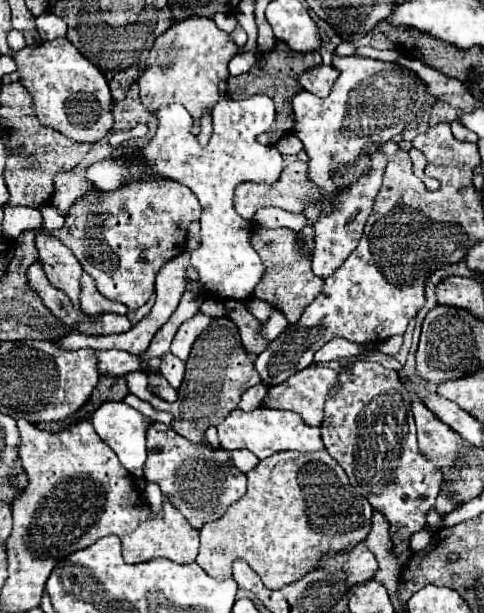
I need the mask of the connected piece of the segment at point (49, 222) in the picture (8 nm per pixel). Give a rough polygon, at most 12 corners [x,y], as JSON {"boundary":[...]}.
{"boundary":[[52,206],[42,208],[42,228],[54,232],[64,224],[64,216]]}

